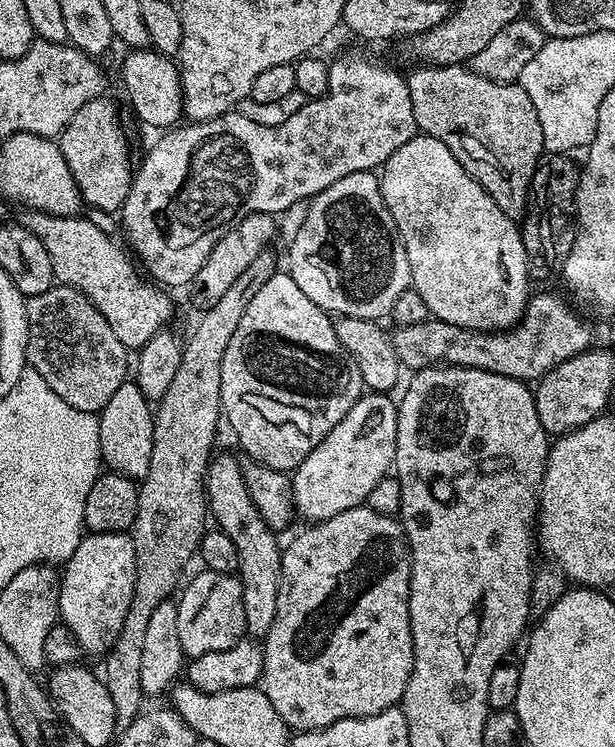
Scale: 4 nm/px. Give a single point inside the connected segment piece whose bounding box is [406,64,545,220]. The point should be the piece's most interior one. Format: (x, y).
(492, 128)

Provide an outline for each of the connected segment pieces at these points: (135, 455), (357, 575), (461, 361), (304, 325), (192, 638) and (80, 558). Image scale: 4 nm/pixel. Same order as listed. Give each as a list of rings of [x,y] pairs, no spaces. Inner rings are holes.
[[[125,382],[114,390],[110,402],[98,414],[100,422],[100,454],[103,463],[113,472],[129,476],[134,481],[144,479],[146,470],[150,470],[150,450],[154,434],[154,408],[134,382]]]
[[[366,506],[340,512],[329,520],[313,523],[301,536],[293,538],[283,549],[280,557],[280,589],[278,590],[278,614],[274,614],[274,626],[270,626],[262,640],[264,670],[262,690],[270,698],[270,706],[278,710],[284,723],[292,730],[328,728],[334,722],[353,716],[373,716],[387,708],[399,705],[404,699],[408,679],[412,677],[412,660],[416,655],[412,649],[412,623],[410,622],[410,578],[412,577],[412,552],[404,536],[399,519],[374,514]]]
[[[540,292],[537,296],[535,293],[529,299],[523,321],[511,330],[475,332],[473,328],[459,328],[445,320],[429,318],[417,324],[401,324],[395,331],[391,333],[392,345],[405,369],[444,365],[477,368],[525,382],[539,381],[551,368],[585,352],[594,344],[591,330],[576,317],[575,310],[552,292]]]
[[[284,270],[277,271],[276,275],[265,282],[262,290],[258,290],[258,294],[250,298],[250,306],[246,306],[246,314],[242,314],[242,322],[238,322],[238,330],[234,330],[234,338],[230,338],[230,346],[226,346],[226,354],[222,358],[222,394],[220,395],[226,424],[228,420],[229,426],[236,431],[236,440],[244,447],[249,461],[272,468],[276,472],[291,473],[292,468],[299,469],[304,459],[323,442],[326,434],[330,434],[330,430],[334,430],[334,426],[338,426],[338,422],[342,422],[342,418],[350,414],[354,402],[360,400],[365,391],[362,374],[358,374],[358,366],[354,366],[354,358],[338,342],[332,321],[333,317],[329,313],[314,302],[310,302],[310,298],[306,298],[306,294],[298,290],[298,282],[294,282],[294,278]]]
[[[200,570],[189,582],[188,589],[179,593],[180,600],[176,604],[178,640],[185,657],[226,650],[245,635],[242,590],[239,575]]]
[[[94,532],[81,539],[78,550],[63,565],[59,577],[58,616],[81,653],[107,653],[122,634],[126,610],[134,598],[136,559],[131,535],[123,532]]]

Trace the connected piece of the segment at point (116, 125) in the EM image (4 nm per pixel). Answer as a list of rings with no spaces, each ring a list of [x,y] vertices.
[[[105,98],[86,102],[74,118],[64,127],[58,137],[58,145],[65,156],[74,182],[81,192],[83,203],[100,212],[119,213],[132,189],[134,163],[128,153],[128,140],[124,137],[124,128],[120,125],[120,112]]]

